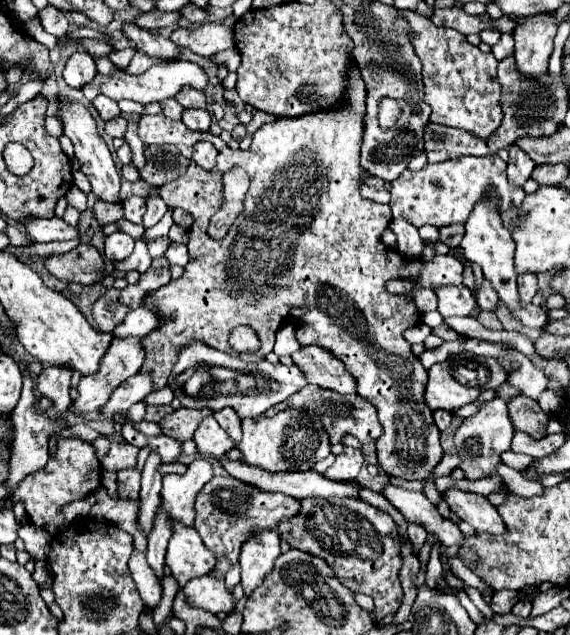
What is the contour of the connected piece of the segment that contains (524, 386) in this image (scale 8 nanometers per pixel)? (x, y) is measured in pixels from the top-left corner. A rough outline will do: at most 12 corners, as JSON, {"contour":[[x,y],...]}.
{"contour":[[509,351],[499,363],[509,369],[509,383],[519,393],[537,399],[549,379],[519,351]]}

